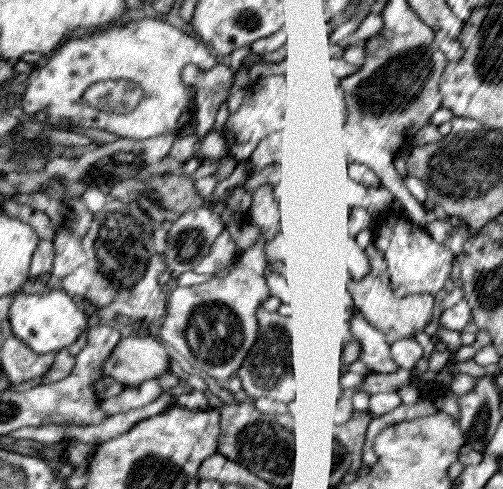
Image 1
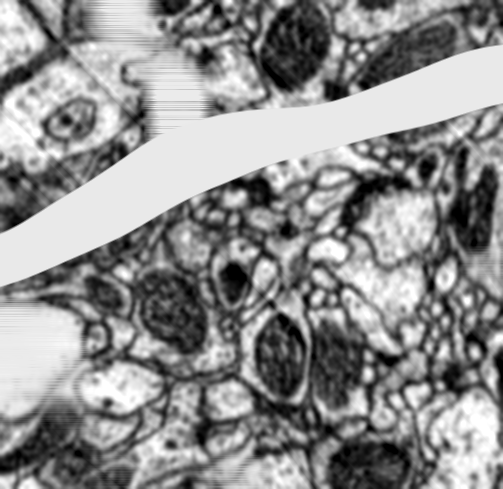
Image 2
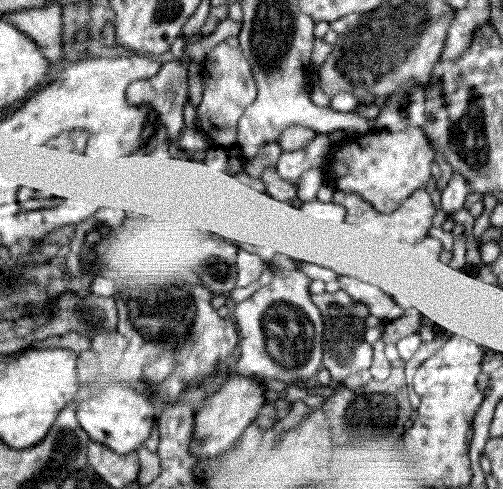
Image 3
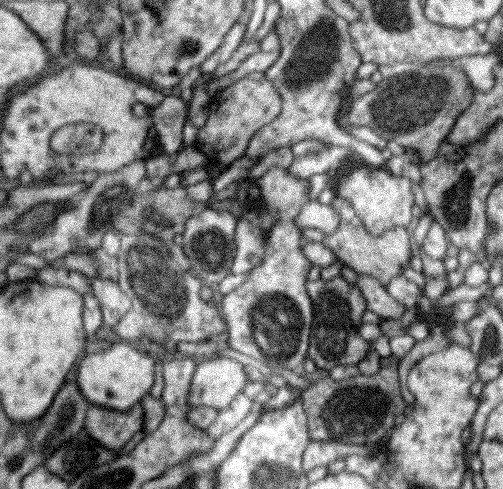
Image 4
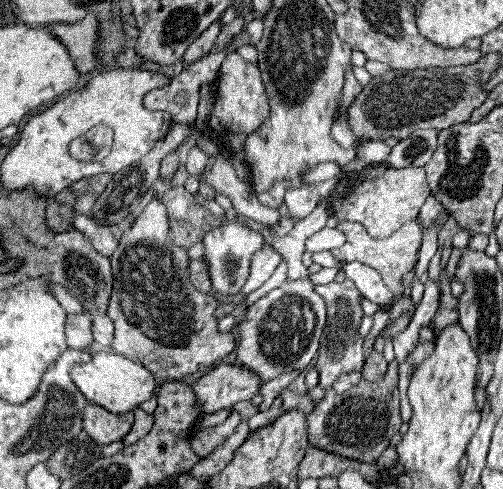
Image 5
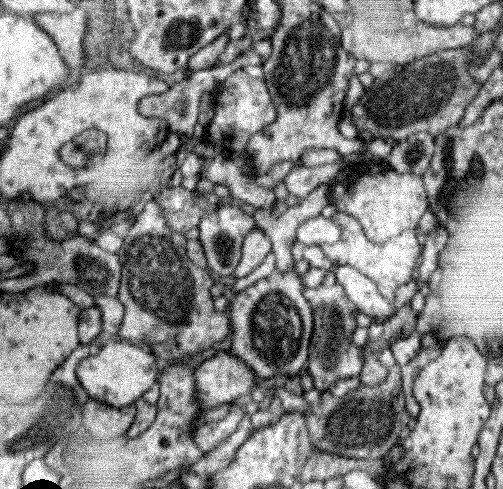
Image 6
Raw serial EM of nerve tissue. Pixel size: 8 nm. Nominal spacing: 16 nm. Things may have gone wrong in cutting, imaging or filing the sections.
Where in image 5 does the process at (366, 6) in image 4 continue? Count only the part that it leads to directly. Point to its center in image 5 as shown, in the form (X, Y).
(384, 30)

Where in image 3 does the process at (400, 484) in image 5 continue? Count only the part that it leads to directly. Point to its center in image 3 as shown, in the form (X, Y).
(435, 450)

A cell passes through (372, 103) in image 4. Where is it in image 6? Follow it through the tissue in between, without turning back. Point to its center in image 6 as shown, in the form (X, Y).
(431, 94)

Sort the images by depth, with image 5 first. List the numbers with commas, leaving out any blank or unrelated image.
5, 6, 2, 3, 1, 4

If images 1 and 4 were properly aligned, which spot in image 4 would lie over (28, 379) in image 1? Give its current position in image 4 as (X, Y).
(127, 439)

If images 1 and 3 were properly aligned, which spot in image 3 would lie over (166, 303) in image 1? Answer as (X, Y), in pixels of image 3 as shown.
(233, 327)

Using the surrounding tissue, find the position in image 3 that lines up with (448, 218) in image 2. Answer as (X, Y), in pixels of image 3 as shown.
(444, 146)

